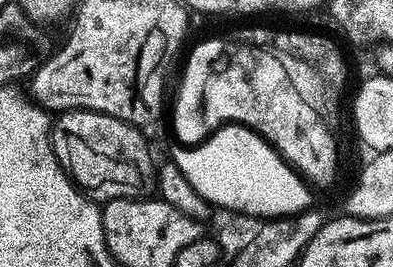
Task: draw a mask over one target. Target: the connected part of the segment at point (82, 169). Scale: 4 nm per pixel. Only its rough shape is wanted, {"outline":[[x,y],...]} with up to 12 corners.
{"outline":[[75,109],[53,122],[71,181],[98,203],[158,184],[141,128]]}

